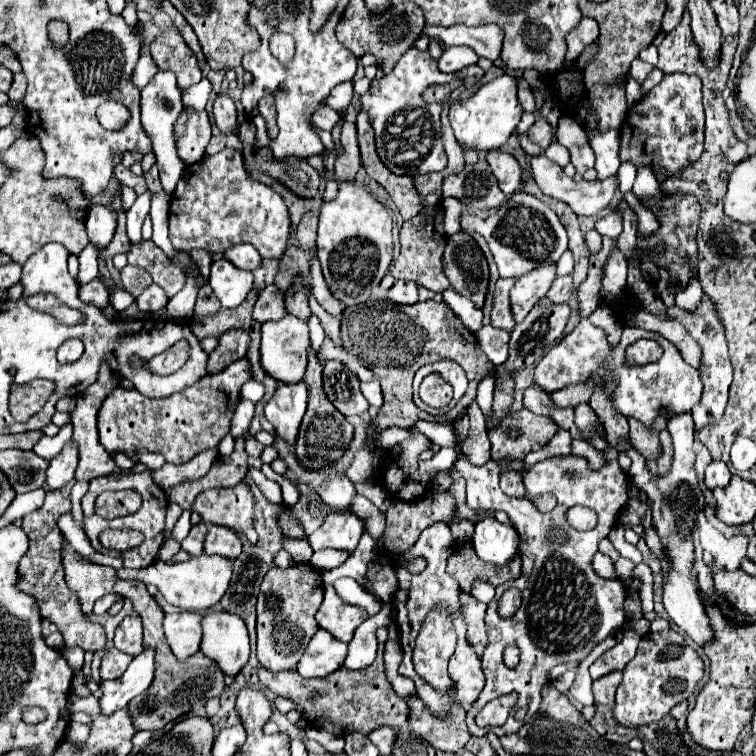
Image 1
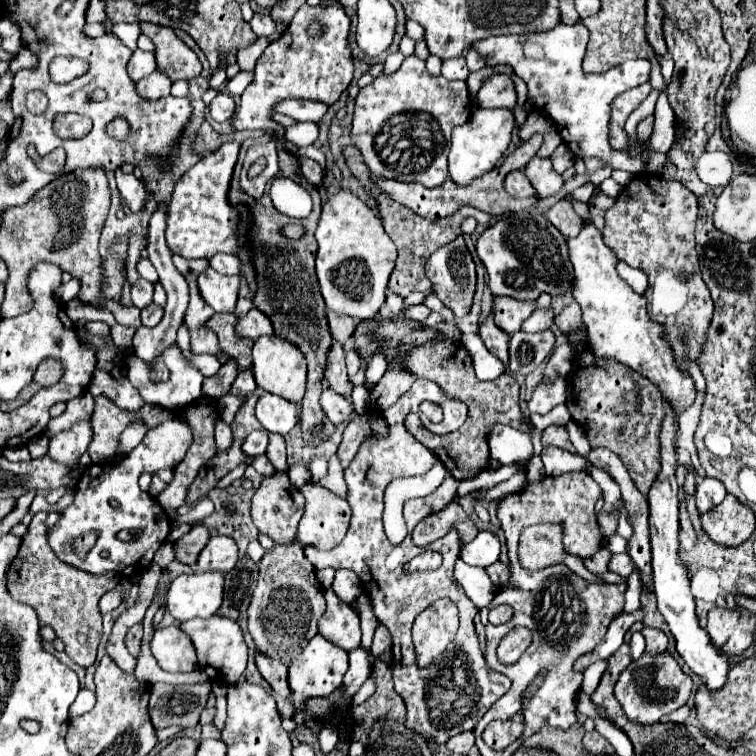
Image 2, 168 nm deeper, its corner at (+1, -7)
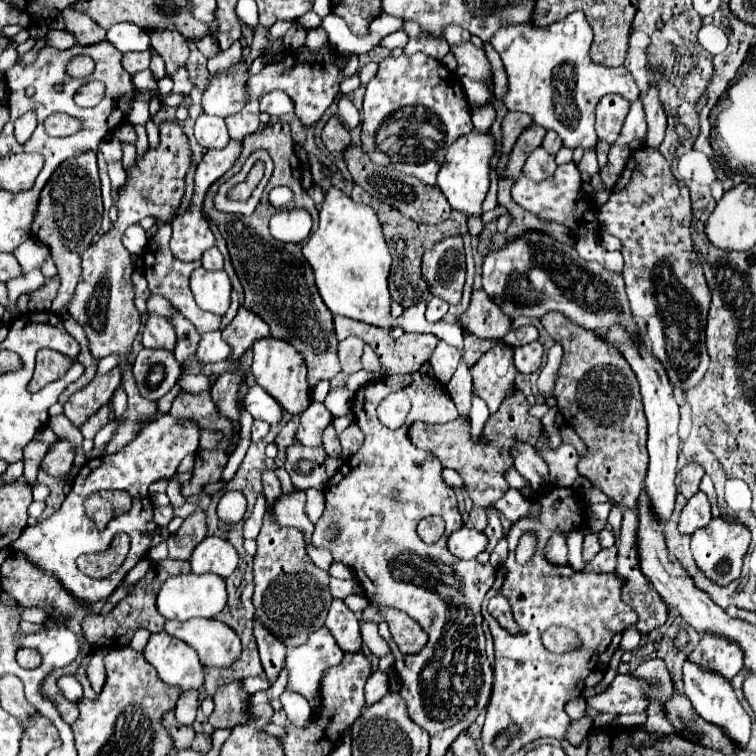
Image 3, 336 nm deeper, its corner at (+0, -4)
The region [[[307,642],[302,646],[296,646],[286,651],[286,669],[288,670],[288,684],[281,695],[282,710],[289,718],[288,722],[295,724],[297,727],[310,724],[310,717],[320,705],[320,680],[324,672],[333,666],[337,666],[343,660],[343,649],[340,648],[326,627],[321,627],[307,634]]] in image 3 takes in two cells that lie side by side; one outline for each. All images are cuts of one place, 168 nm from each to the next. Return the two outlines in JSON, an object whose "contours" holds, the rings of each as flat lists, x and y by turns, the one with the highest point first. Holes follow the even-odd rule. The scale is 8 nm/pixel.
{"contours":[[[321,627,307,634,307,642,302,646,296,646,286,651,286,669,288,670,288,684,290,691,299,692,311,703,312,711,315,712,320,705,320,680,324,672,333,666,337,666,343,660,343,649,340,648,326,627]],[[285,687,278,699,283,705,282,710,289,718,289,723,293,723,297,727,310,724,310,717,313,715,313,711,311,703,305,699,305,696,302,696,299,692,290,691]]]}

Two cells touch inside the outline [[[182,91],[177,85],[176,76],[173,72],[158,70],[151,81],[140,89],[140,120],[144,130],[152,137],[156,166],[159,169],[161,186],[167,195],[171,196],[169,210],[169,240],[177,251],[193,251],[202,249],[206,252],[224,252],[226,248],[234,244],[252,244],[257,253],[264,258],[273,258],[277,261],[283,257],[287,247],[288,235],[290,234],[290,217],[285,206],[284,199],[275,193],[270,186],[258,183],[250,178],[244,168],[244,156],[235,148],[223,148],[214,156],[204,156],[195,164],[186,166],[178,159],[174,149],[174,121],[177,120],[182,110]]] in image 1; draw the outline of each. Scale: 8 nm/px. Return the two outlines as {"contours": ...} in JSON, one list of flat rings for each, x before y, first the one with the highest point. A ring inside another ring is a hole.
{"contours":[[[158,70,145,88,140,89,140,120,144,125,145,132,152,137,153,154,156,156,161,186,169,196,175,192,186,165,182,163,181,159,178,159,177,151,174,149,173,126,174,121,181,114,182,107,182,91,177,85,173,72]],[[223,148,214,156,204,156,195,164,185,165,184,172,178,181,175,192,171,195,169,210,169,240,177,251,202,249,206,252,224,252,234,244,252,244,257,253,264,258,277,261,283,257,290,234,290,217,284,199,275,193,270,186,258,183,250,178,244,168,244,156,235,148]]]}

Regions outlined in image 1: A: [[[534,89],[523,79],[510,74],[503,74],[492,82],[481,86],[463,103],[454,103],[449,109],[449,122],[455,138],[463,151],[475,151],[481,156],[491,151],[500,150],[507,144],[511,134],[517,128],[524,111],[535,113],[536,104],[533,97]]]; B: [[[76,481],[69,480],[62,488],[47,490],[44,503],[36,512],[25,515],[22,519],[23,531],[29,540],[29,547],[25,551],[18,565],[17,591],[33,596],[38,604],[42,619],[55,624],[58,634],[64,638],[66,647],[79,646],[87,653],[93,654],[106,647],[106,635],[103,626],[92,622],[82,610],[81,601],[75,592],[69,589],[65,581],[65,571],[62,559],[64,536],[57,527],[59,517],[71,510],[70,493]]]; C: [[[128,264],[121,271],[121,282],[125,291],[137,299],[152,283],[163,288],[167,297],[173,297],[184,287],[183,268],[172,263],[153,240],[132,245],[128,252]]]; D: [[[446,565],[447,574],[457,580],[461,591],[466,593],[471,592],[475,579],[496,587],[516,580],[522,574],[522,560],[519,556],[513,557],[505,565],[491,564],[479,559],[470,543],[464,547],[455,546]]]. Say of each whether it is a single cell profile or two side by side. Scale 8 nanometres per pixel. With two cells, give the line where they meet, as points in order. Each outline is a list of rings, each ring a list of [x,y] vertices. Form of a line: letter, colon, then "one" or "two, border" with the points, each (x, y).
A: two, border (518, 79), (516, 98), (523, 111)
B: one
C: two, border (128, 264), (130, 263), (144, 269), (152, 282)
D: one

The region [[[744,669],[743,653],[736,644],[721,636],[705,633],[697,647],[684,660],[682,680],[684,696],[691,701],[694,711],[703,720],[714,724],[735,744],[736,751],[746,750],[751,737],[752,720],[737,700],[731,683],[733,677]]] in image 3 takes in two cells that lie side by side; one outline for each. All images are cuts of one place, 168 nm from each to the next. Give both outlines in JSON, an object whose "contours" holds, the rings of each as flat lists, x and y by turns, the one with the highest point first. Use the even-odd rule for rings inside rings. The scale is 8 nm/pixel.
{"contours":[[[705,633,688,657,700,668,709,669,731,683,733,677,744,669,743,653,736,644,721,636]],[[688,659,684,660,682,669,682,680,684,682,684,696,691,701,694,711,703,720,714,724,728,736,729,740,735,744,736,751,746,750,747,743,751,737,752,720,737,700,736,693,729,681,723,676,719,676,716,672,709,669,700,668,697,664,693,664]]]}

